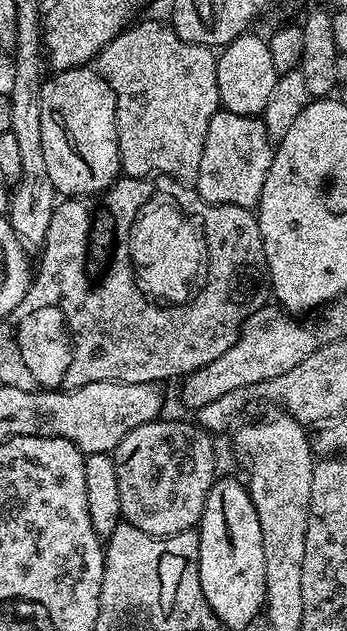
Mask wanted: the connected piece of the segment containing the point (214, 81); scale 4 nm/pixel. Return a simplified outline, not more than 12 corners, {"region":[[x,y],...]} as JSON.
{"region":[[144,20],[98,57],[123,175],[195,185],[217,53]]}

